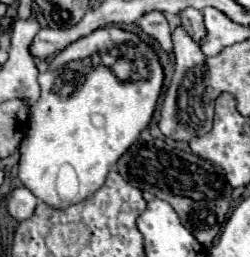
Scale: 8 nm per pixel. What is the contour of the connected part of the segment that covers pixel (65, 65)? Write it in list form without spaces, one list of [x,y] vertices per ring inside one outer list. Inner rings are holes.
[[[116,25],[94,31],[92,35],[78,39],[64,51],[52,57],[50,69],[38,75],[42,87],[40,99],[30,105],[28,129],[20,141],[18,177],[26,189],[30,189],[40,201],[52,209],[66,209],[74,203],[88,199],[96,193],[120,155],[138,139],[140,131],[148,127],[164,73],[154,49],[148,49],[134,33],[128,33]],[[96,39],[128,39],[142,57],[148,61],[150,77],[146,81],[120,81],[108,67],[90,65]]]

